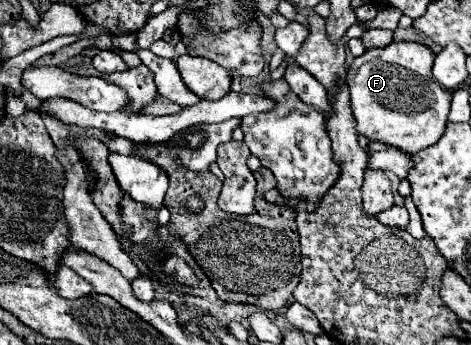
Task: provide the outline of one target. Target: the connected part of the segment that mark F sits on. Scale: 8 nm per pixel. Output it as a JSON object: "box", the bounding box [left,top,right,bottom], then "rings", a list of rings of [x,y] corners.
{"box":[345,42,451,154],"rings":[[[391,42],[385,48],[367,50],[359,58],[355,58],[347,70],[345,82],[351,90],[351,108],[357,120],[357,134],[363,134],[371,142],[377,140],[395,146],[407,154],[415,154],[427,146],[433,146],[445,132],[451,104],[451,92],[439,86],[439,82],[431,74],[433,58],[435,54],[419,42]]]}

